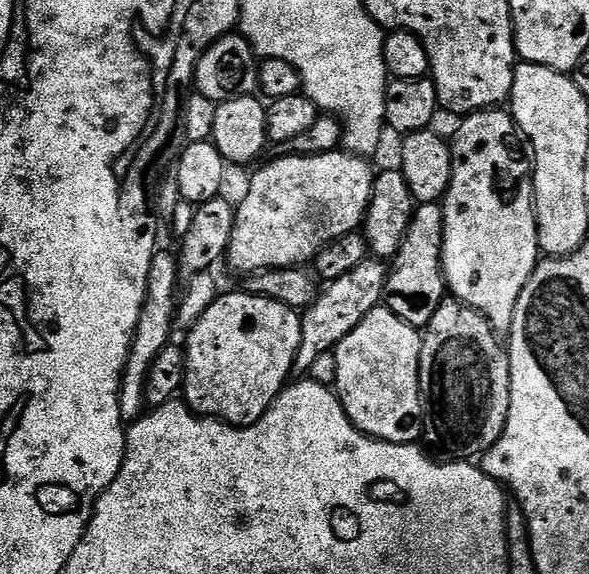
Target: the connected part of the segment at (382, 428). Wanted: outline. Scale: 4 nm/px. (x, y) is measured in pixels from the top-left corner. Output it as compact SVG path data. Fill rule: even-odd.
M380 306L336 346L337 378L333 388L356 430L390 444L414 444L422 437L423 399L419 396L422 341L420 329Z

